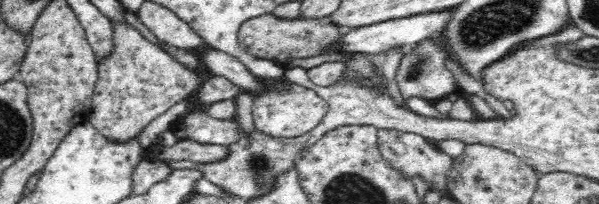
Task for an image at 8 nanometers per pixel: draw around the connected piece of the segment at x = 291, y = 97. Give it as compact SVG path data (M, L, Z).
M291 83L287 93L262 93L253 99L252 116L256 130L274 138L293 139L305 135L320 124L329 109L326 100L316 92L295 83Z

